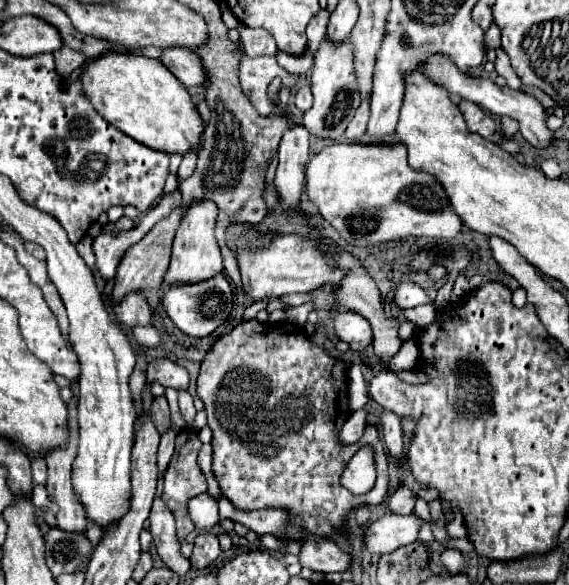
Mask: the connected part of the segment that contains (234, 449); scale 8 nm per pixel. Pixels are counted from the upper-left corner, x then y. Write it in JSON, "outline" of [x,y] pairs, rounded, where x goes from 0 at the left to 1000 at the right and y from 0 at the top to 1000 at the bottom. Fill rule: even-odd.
{"outline":[[[427,547],[402,571],[378,581],[353,619],[346,646],[346,674],[360,691],[364,725],[374,738],[374,807],[388,841],[417,872],[497,868],[508,879],[508,903],[497,920],[529,926],[540,916],[582,920],[606,906],[613,875],[634,862],[670,862],[680,827],[680,779],[673,756],[663,745],[638,745],[624,759],[603,759],[596,735],[613,715],[613,622],[578,609],[575,598],[550,588],[525,557],[511,550],[476,554]],[[652,762],[663,800],[659,831],[638,844],[617,844],[596,827],[596,817],[617,779],[634,766]]]}

